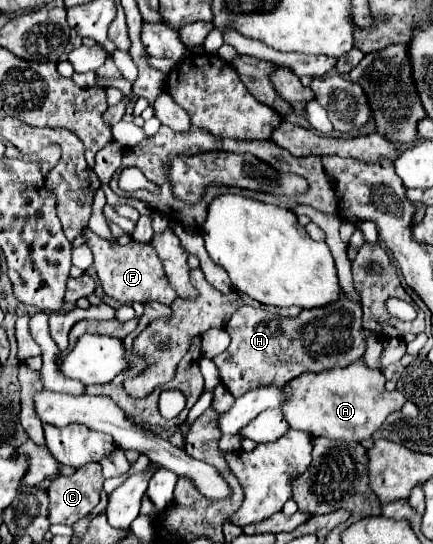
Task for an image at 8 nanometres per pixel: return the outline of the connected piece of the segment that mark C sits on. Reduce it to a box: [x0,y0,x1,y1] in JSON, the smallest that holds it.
[49,463,103,525]

